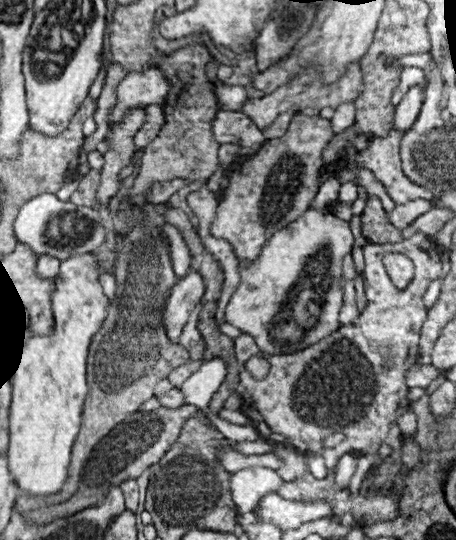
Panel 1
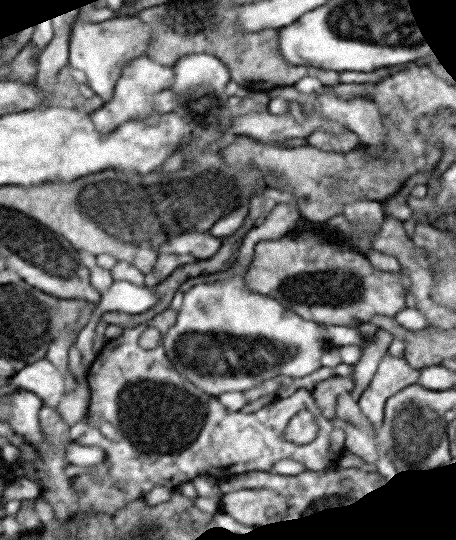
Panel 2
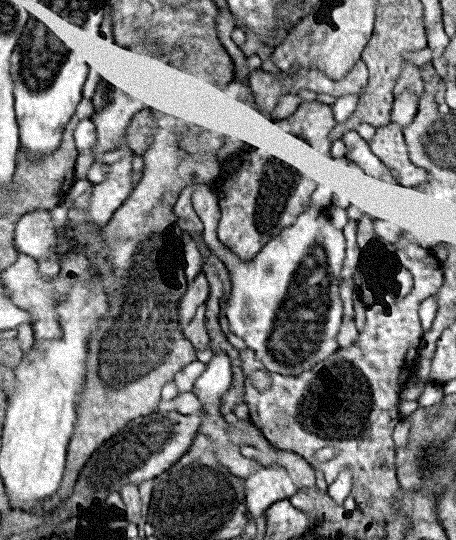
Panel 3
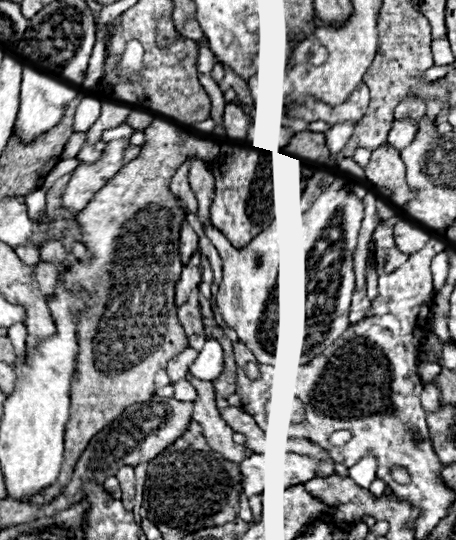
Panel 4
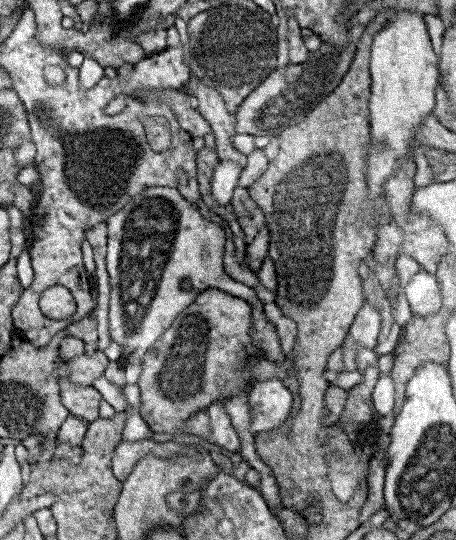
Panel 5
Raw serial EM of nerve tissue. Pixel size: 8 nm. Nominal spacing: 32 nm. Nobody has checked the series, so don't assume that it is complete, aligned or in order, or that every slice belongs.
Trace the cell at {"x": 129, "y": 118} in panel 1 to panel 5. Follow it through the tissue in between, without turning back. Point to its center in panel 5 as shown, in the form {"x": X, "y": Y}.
{"x": 366, "y": 325}

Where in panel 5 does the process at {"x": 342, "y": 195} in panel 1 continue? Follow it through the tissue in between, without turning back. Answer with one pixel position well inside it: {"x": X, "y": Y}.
{"x": 114, "y": 375}

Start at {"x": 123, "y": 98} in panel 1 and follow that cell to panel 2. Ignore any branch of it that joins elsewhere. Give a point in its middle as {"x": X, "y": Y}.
{"x": 361, "y": 116}

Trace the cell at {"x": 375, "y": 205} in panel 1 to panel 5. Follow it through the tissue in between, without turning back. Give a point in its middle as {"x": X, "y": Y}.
{"x": 85, "y": 329}

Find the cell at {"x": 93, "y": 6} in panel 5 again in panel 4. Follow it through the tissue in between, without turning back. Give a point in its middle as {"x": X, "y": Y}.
{"x": 357, "y": 537}

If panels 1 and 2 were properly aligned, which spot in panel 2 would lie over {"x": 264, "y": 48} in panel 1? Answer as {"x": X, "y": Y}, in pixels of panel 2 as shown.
{"x": 455, "y": 218}

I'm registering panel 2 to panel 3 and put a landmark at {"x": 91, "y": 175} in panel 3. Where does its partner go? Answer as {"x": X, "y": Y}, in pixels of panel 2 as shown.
{"x": 275, "y": 104}

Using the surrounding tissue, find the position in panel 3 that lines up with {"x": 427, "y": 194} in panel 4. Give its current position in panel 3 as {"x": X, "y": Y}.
{"x": 434, "y": 176}

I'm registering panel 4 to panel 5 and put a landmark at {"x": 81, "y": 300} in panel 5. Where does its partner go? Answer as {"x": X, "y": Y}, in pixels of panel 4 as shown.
{"x": 386, "y": 238}

